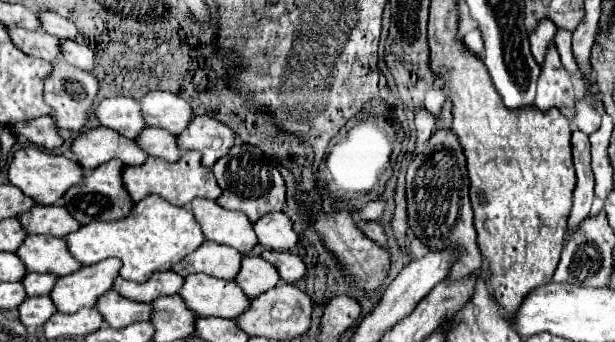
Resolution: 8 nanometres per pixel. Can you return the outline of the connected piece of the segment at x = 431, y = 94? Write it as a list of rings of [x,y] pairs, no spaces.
[[[433,86],[429,92],[427,92],[427,96],[425,96],[425,108],[435,116],[435,118],[439,118],[439,112],[441,112],[441,104],[445,102],[445,96],[443,96],[443,92],[441,92],[441,88],[439,86]]]

